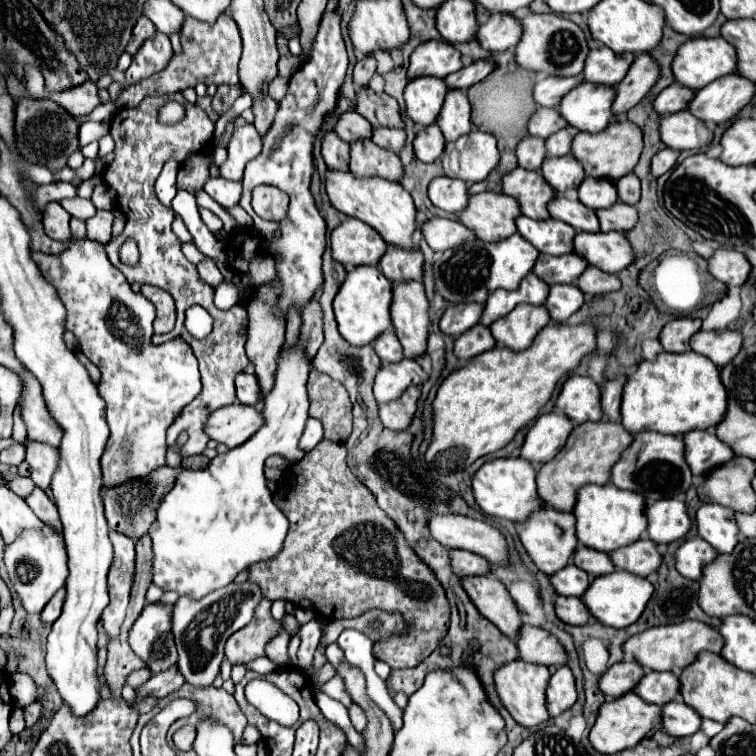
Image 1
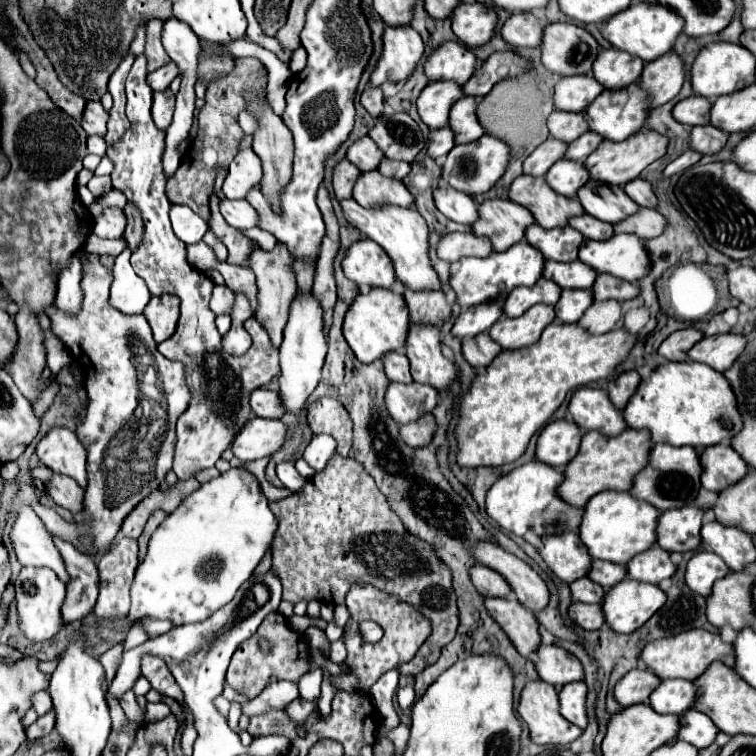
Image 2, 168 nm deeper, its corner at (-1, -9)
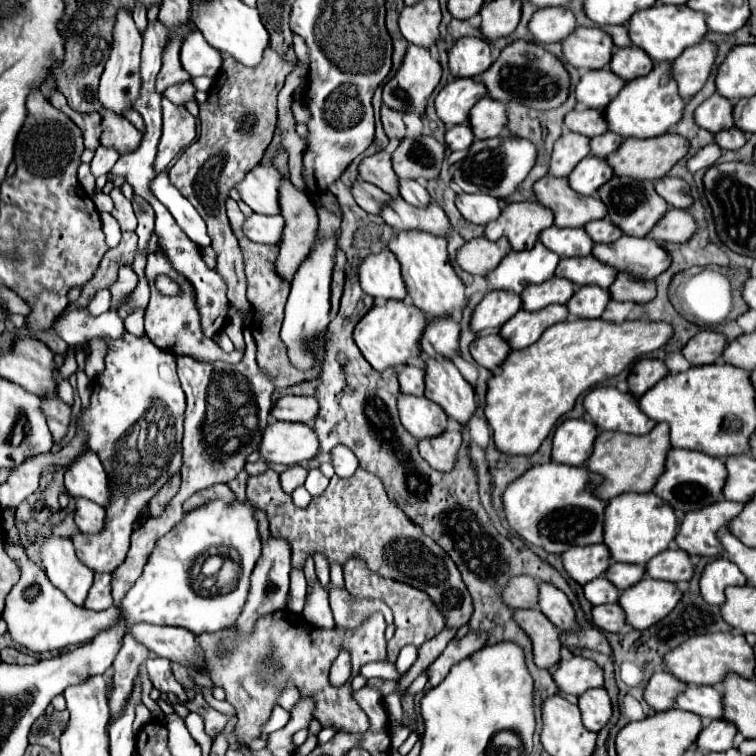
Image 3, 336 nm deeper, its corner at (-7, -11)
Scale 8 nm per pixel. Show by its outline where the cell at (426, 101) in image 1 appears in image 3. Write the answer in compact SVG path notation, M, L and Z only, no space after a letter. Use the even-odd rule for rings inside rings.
M469 77L455 79L439 91L439 95L435 99L437 115L447 127L465 123L471 107L485 95L487 95L487 91L485 91L483 83L469 79Z

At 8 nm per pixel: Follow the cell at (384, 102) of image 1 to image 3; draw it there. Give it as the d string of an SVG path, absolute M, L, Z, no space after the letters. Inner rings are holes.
M423 135L421 139L401 139L393 151L393 169L401 179L429 181L437 179L445 161L445 147L435 137Z

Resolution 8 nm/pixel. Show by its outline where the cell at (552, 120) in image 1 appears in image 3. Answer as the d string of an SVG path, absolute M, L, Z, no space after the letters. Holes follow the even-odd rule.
M573 109L571 113L565 115L563 121L563 131L575 131L587 137L597 137L609 131L607 119L601 109Z

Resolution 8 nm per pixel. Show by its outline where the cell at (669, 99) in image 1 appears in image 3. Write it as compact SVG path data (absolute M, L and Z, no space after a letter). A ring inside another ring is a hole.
M715 93L713 97L709 97L705 103L701 103L697 107L695 123L711 133L719 133L723 129L733 127L731 111L733 111L733 103L725 97L721 97L719 93Z

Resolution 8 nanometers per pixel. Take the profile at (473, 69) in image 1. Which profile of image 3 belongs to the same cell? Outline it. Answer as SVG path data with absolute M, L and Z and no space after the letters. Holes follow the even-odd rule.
M513 41L507 45L499 59L479 77L481 83L487 87L487 95L491 99L509 103L509 101L519 101L527 107L535 107L539 111L549 111L555 107L561 107L567 97L569 97L569 87L571 87L571 77L567 69L563 69L563 63L549 53L543 45L537 45L533 41Z

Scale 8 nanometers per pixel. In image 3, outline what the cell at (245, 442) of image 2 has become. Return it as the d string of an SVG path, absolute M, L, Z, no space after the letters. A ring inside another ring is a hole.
M277 421L265 429L261 441L261 457L283 465L301 465L313 459L319 451L315 431L305 423Z

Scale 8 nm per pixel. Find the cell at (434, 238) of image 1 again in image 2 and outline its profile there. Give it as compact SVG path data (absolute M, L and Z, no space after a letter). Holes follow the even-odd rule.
M445 233L437 243L437 257L453 263L465 255L487 257L491 253L491 241L473 233Z

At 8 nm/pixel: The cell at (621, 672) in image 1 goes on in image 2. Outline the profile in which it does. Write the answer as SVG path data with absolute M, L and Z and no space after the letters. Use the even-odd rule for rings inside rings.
M631 669L617 681L613 695L621 707L629 707L635 703L647 703L649 695L657 689L659 683L661 679L657 679L655 673Z

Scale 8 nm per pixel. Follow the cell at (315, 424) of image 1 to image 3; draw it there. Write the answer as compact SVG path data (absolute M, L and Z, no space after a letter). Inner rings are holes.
M337 445L333 451L331 451L331 461L333 461L333 467L335 467L335 473L339 477L351 477L359 463L357 463L357 457L349 451L349 447L345 445Z

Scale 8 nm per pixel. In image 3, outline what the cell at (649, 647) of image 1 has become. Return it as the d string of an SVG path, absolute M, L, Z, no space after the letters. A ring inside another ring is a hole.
M741 633L695 635L687 639L681 647L669 651L665 655L665 665L677 679L683 679L687 685L717 685L727 677L727 673L737 673L741 677L751 679L755 669L751 645L745 641L745 635Z

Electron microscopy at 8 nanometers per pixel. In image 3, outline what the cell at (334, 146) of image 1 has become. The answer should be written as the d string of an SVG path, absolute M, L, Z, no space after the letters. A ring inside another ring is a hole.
M363 179L355 181L353 197L359 207L363 207L367 213L373 213L373 215L379 215L381 209L391 201L391 195L383 193L379 187L375 187L373 183L367 183Z

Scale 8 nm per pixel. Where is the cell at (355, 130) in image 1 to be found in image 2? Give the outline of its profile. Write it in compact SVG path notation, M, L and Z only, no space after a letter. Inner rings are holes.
M361 137L357 139L349 149L347 149L347 159L357 165L361 171L371 171L379 167L379 161L383 159L383 153L377 149L377 145L373 145L373 141L369 141L369 137Z

